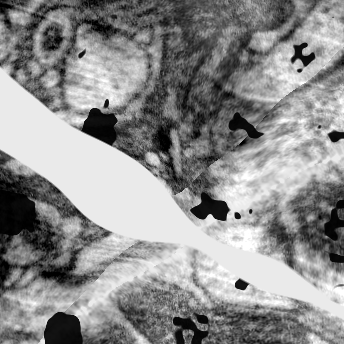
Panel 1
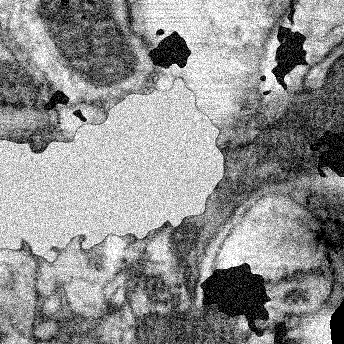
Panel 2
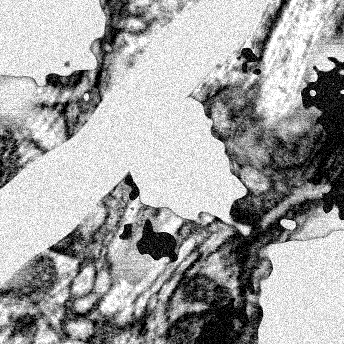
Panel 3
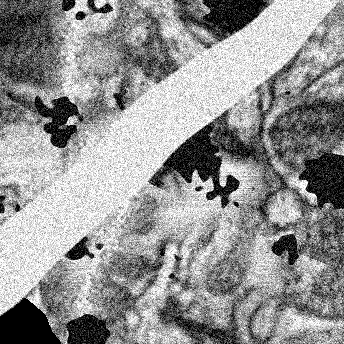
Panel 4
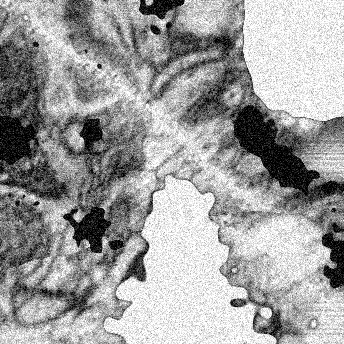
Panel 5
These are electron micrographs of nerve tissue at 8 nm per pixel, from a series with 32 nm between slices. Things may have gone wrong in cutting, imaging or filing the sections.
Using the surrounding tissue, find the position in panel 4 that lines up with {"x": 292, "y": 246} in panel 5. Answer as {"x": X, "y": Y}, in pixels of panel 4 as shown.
{"x": 14, "y": 150}

